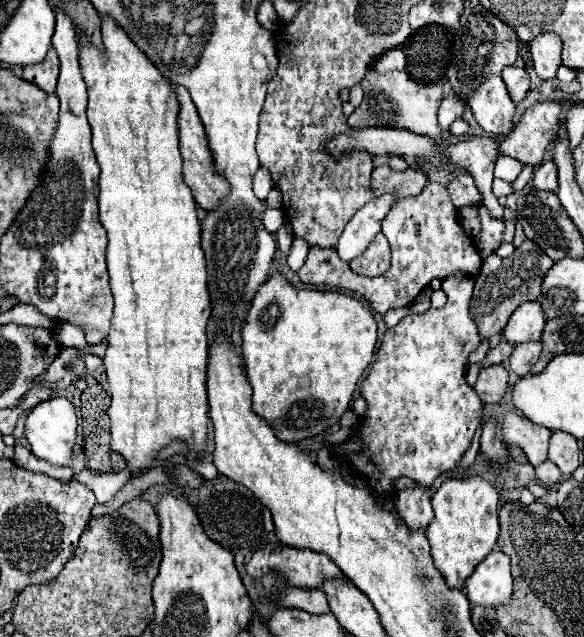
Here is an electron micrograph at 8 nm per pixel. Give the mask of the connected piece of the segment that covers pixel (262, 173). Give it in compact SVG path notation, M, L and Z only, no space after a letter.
M260 166L258 172L254 174L254 194L264 200L272 188L274 188L274 184L272 184L272 178L270 178L268 168Z

